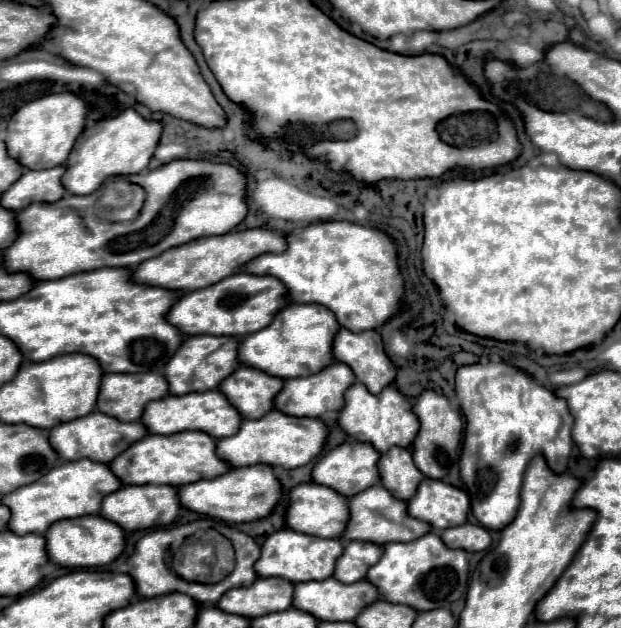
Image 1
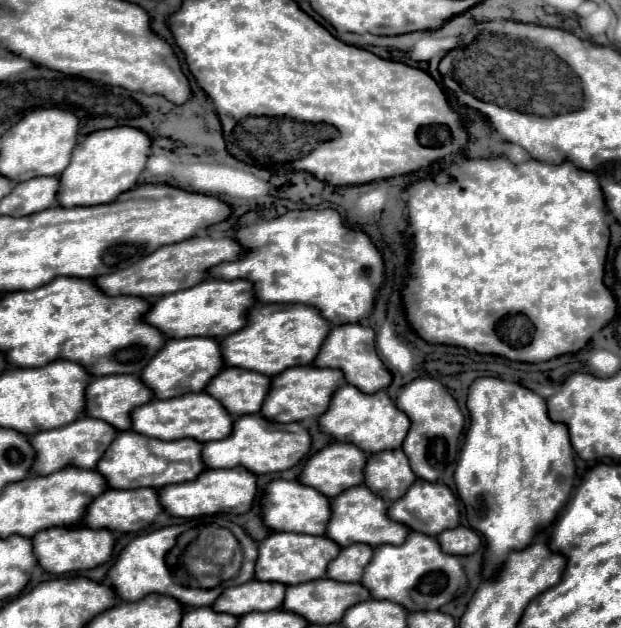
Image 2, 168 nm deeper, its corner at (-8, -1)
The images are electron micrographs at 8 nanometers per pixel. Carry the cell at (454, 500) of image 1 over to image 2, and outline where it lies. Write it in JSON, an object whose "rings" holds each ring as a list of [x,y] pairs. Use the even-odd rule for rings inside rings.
{"rings":[[[417,480],[401,500],[393,502],[393,506],[389,508],[389,518],[407,524],[415,532],[425,532],[427,536],[437,536],[443,530],[457,528],[459,520],[461,520],[461,512],[459,512],[459,502],[457,502],[455,494],[445,484]]]}

